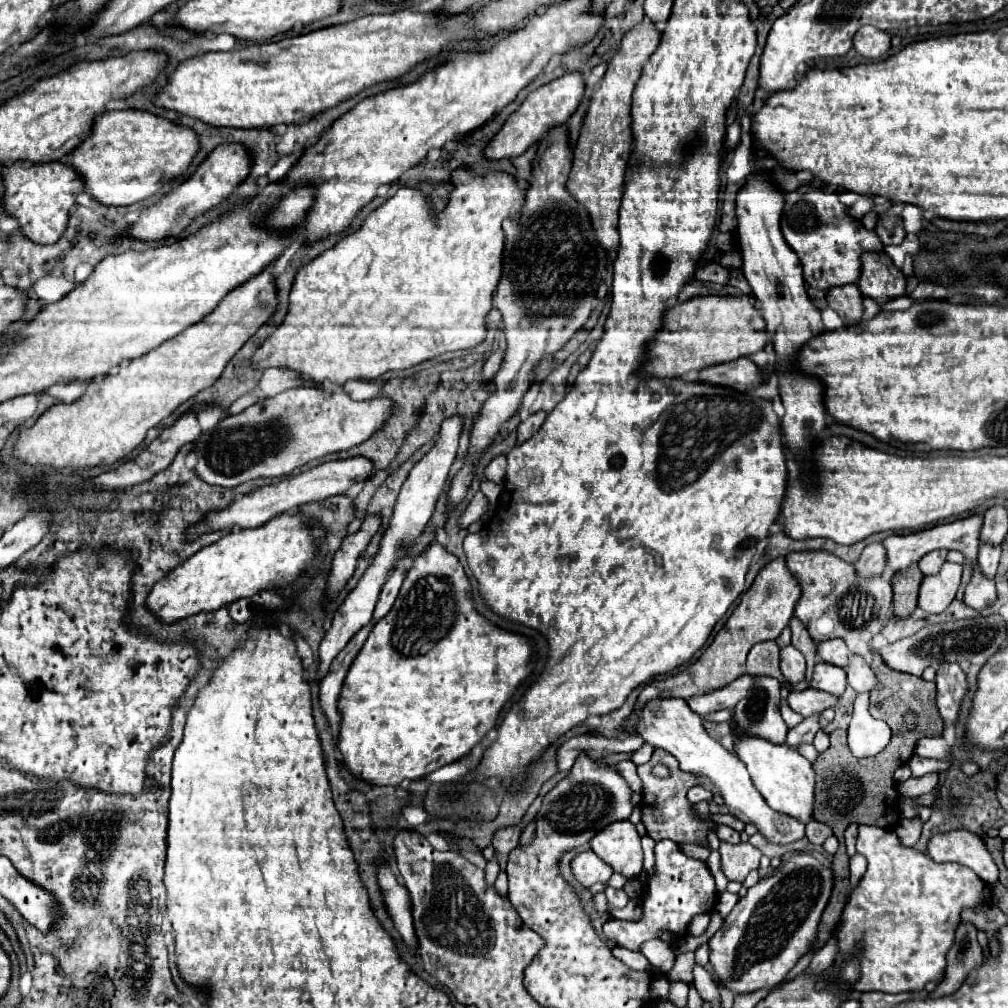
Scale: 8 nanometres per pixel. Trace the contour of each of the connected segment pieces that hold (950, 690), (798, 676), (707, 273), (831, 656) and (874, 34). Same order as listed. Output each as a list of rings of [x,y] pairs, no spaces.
[[[941,662],[935,684],[937,684],[939,716],[943,718],[943,722],[951,722],[955,726],[961,700],[965,698],[969,688],[967,674],[955,662]]]
[[[795,646],[781,648],[781,672],[789,684],[799,684],[805,678],[805,656]]]
[[[703,264],[695,270],[695,280],[699,282],[713,282],[713,284],[725,284],[729,280],[729,270],[719,264]]]
[[[833,638],[817,644],[817,660],[821,662],[833,664],[833,666],[845,666],[847,656],[849,656],[849,650],[841,638]]]
[[[875,26],[859,28],[859,32],[853,38],[855,50],[863,58],[869,58],[869,60],[877,60],[877,58],[885,56],[889,46],[891,46],[889,42],[891,42],[891,36],[879,28],[875,28]]]

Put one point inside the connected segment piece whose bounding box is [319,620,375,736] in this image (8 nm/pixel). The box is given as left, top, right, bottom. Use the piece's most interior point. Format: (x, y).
(331, 684)

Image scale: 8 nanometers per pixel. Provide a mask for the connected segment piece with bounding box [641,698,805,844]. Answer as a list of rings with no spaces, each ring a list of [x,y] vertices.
[[[681,698],[649,700],[641,708],[641,722],[643,722],[641,736],[647,744],[651,744],[655,748],[663,748],[665,752],[673,754],[679,760],[679,766],[683,772],[705,776],[717,788],[717,792],[723,796],[729,812],[733,816],[737,816],[739,820],[743,820],[745,824],[753,822],[769,842],[791,844],[805,836],[805,824],[801,820],[781,814],[781,812],[775,812],[773,808],[769,808],[769,804],[765,800],[761,800],[759,792],[751,784],[745,764],[733,752],[727,752],[717,740],[713,740],[705,732],[703,720],[699,716],[695,716],[695,712],[691,712],[691,708],[687,708],[685,700],[681,700]]]

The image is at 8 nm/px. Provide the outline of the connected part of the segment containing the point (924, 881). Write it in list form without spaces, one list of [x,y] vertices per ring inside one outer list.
[[[859,828],[857,852],[869,860],[869,870],[851,892],[851,898],[841,916],[841,924],[835,932],[841,958],[849,958],[861,952],[859,978],[851,986],[859,992],[919,992],[927,982],[941,978],[941,972],[947,964],[945,954],[951,948],[955,928],[961,920],[961,910],[973,908],[975,904],[981,904],[985,900],[985,882],[979,880],[979,876],[971,872],[971,868],[959,864],[937,864],[927,854],[921,854],[915,848],[901,846],[897,834],[883,832],[883,828]]]

